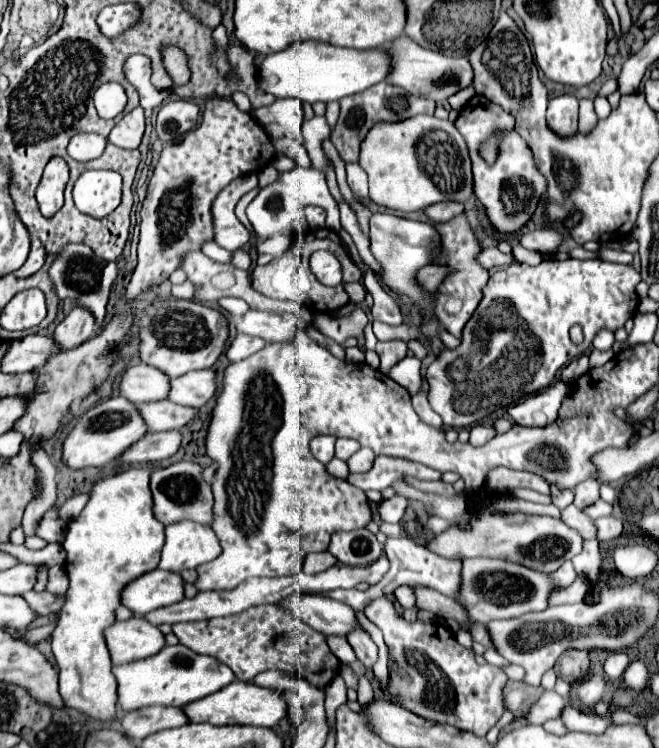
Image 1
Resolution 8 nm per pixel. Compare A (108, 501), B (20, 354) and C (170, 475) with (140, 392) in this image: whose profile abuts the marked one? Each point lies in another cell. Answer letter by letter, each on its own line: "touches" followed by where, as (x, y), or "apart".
A: apart
B: apart
C: apart

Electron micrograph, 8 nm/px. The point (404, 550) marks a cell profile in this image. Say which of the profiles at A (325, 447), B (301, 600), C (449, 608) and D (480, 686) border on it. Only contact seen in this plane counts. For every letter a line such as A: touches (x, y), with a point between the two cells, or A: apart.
A: apart
B: touches (341, 601)
C: touches (435, 589)
D: touches (375, 599)

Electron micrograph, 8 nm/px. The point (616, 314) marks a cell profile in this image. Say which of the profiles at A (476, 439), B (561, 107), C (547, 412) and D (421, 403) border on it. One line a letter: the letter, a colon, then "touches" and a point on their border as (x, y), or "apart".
A: touches (475, 423)
B: apart
C: touches (532, 394)
D: touches (432, 408)

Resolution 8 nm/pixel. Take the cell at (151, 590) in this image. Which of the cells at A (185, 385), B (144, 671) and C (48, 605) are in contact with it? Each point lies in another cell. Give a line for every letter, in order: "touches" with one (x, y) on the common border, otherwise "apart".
A: apart
B: apart
C: apart

